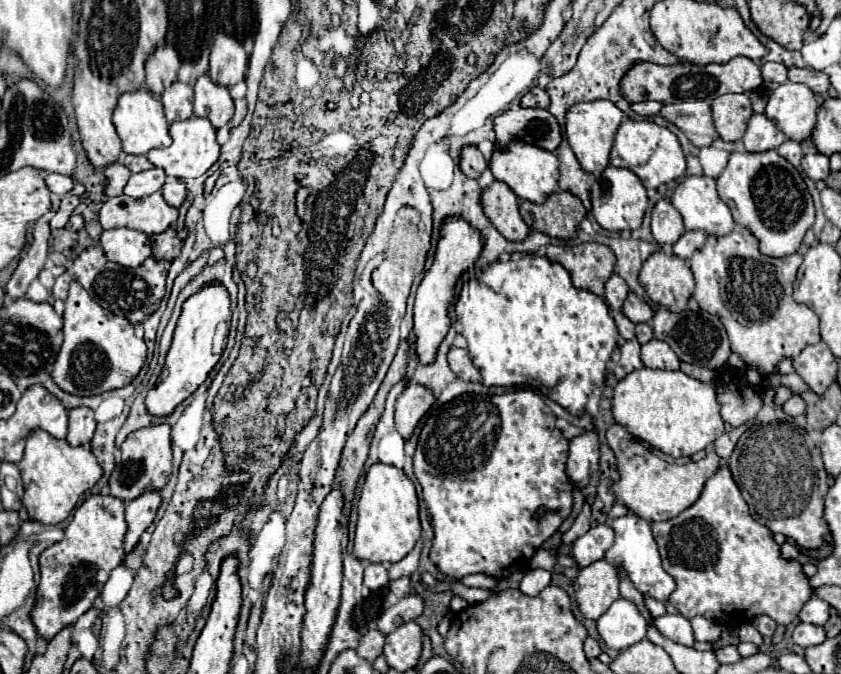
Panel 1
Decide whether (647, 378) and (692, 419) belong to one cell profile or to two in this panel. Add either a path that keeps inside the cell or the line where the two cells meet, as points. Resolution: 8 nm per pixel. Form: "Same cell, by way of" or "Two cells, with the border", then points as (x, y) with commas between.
Same cell, by way of (667, 385)

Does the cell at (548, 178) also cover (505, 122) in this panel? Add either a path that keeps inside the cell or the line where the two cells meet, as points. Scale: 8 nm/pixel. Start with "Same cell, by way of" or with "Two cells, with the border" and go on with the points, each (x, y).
Two cells, with the border (495, 146), (507, 145), (514, 139), (521, 139), (526, 143), (546, 149), (546, 151), (555, 152)

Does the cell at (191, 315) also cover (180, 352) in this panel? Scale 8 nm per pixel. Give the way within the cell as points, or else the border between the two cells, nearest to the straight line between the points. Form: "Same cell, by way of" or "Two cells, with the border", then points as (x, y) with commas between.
Same cell, by way of (187, 334)

